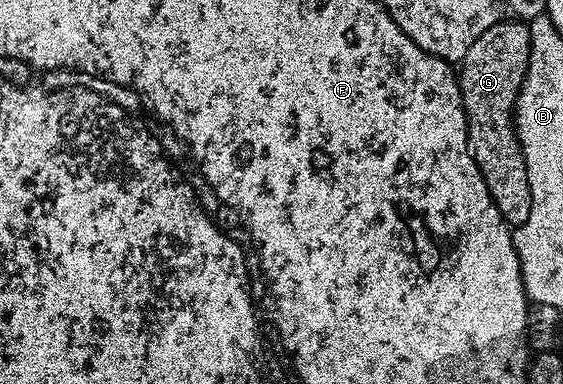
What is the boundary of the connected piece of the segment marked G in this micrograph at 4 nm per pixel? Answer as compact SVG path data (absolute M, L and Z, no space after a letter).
M511 21L497 23L492 29L484 29L476 41L462 58L460 70L457 72L458 88L462 94L462 104L466 110L466 137L469 150L474 156L476 165L484 177L484 185L488 185L488 193L500 209L500 217L509 223L511 228L524 225L530 212L530 192L528 185L528 165L524 161L524 153L518 144L518 134L514 132L514 106L518 100L518 91L528 69L530 60L530 28L525 22Z

